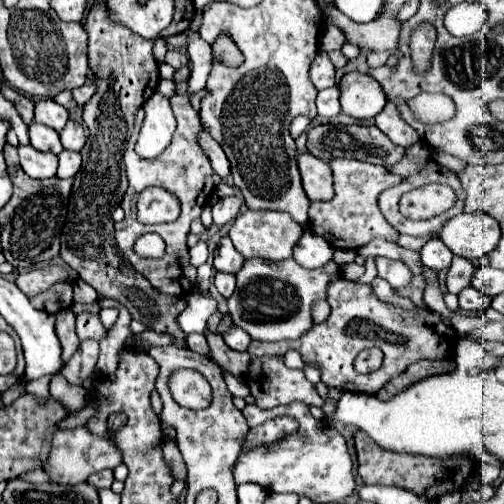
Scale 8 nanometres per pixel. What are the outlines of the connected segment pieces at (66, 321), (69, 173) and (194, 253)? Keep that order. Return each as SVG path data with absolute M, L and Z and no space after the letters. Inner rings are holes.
M70 309L58 311L58 315L56 315L56 335L62 343L62 357L64 357L64 361L68 361L80 345L78 335L76 335L76 315Z
M62 151L60 155L60 165L58 165L58 177L60 179L68 179L68 177L74 177L80 169L80 153L74 153L74 151Z
M200 241L196 247L190 249L190 261L194 267L200 267L202 263L206 263L206 259L208 259L208 245Z

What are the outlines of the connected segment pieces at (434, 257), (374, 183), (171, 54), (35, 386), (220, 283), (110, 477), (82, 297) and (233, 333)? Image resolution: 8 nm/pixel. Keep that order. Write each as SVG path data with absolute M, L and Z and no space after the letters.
M436 237L436 239L430 239L422 249L420 249L420 257L422 257L422 263L434 271L440 271L444 267L450 267L450 261L454 257L454 253Z
M332 159L330 169L334 173L336 195L330 201L311 203L309 223L312 231L320 237L338 237L338 239L328 239L328 241L340 249L358 249L366 245L368 241L372 241L374 237L396 241L398 231L388 221L384 221L384 215L378 209L378 195L402 183L404 177L390 173L386 167L356 161L356 159Z
M170 49L170 51L166 53L166 63L172 65L174 69L180 69L180 67L188 65L188 57L186 57L186 53L180 51L180 49Z
M40 377L40 379L32 379L32 381L28 381L28 385L26 385L26 393L32 393L32 395L40 397L40 401L44 401L46 397L50 397L48 381L50 381L50 377Z
M216 273L214 285L216 285L218 293L220 293L224 299L228 299L228 297L232 295L234 287L236 287L236 277L230 275L230 273Z
M104 469L104 471L98 471L94 475L88 477L88 483L92 483L96 489L104 489L104 487L110 487L114 483L114 473L112 469Z
M78 277L76 285L74 285L74 301L76 303L94 303L96 299L98 299L98 293Z
M230 327L226 333L222 333L226 345L234 351L246 351L248 349L248 343L250 343L250 337L248 333L244 333L242 329L236 329L236 327Z

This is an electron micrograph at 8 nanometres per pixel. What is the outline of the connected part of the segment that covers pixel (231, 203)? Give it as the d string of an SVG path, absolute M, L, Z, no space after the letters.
M230 195L230 197L222 197L214 207L212 207L212 217L214 217L214 223L216 225L226 225L228 221L232 221L238 213L240 213L240 207L242 207L242 197L238 195Z

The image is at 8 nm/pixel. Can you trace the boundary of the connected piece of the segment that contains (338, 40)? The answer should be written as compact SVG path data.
M326 25L326 27L324 27L324 35L322 35L322 39L320 39L320 47L322 47L324 51L334 51L334 49L340 49L344 41L346 41L346 37L344 37L344 33L342 33L338 27Z

